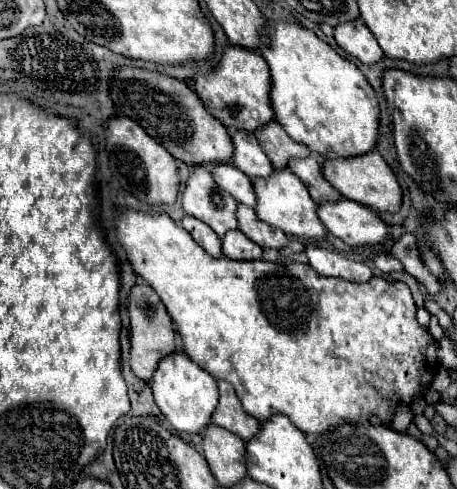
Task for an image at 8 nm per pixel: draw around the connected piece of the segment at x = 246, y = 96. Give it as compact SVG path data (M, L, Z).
M226 45L222 51L220 63L210 69L206 75L196 73L192 79L192 87L196 95L202 99L206 111L214 115L222 125L228 129L242 129L242 131L256 131L266 121L274 119L274 111L270 107L270 71L268 63L252 49Z

